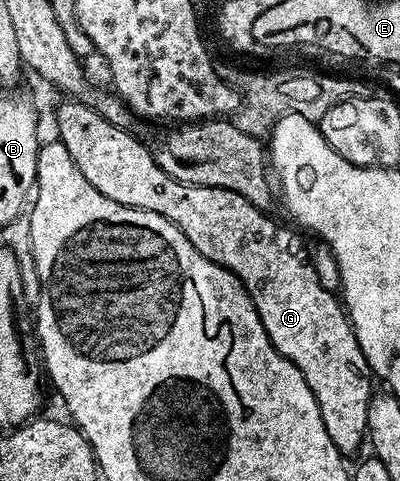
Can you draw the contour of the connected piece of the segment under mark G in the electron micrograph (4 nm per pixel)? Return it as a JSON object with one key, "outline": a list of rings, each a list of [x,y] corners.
{"outline":[[[68,98],[65,101],[56,112],[55,135],[64,143],[66,150],[70,150],[70,158],[74,158],[74,166],[82,170],[86,182],[90,182],[98,194],[106,194],[106,198],[122,206],[150,210],[166,218],[182,230],[198,254],[233,272],[254,302],[258,318],[262,318],[262,326],[272,345],[287,360],[294,362],[298,370],[302,370],[302,378],[306,378],[306,386],[310,386],[318,402],[318,410],[322,410],[322,422],[326,422],[326,434],[330,434],[334,446],[338,446],[338,450],[345,454],[358,451],[360,443],[365,443],[368,434],[368,411],[374,395],[372,368],[366,362],[366,354],[362,354],[362,346],[358,346],[356,332],[352,329],[343,303],[337,293],[335,296],[320,281],[315,266],[308,261],[304,253],[305,237],[295,227],[283,228],[275,224],[267,211],[256,208],[246,198],[242,198],[242,194],[234,194],[234,190],[178,182],[168,176],[162,166],[158,166],[151,147],[147,143],[144,145],[138,137],[131,136],[128,128],[119,128],[114,126],[114,122],[106,122],[106,118],[102,118],[102,114],[98,114],[91,103],[83,104],[83,99]]]}

